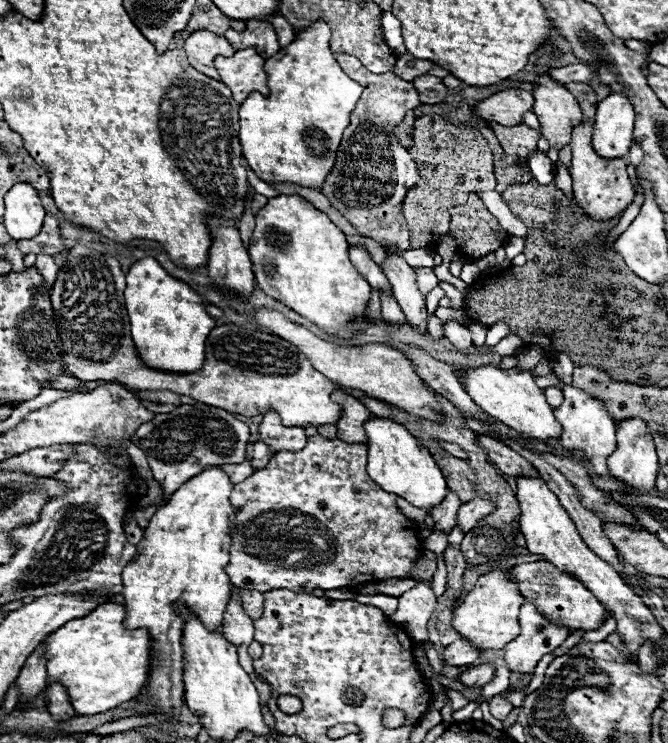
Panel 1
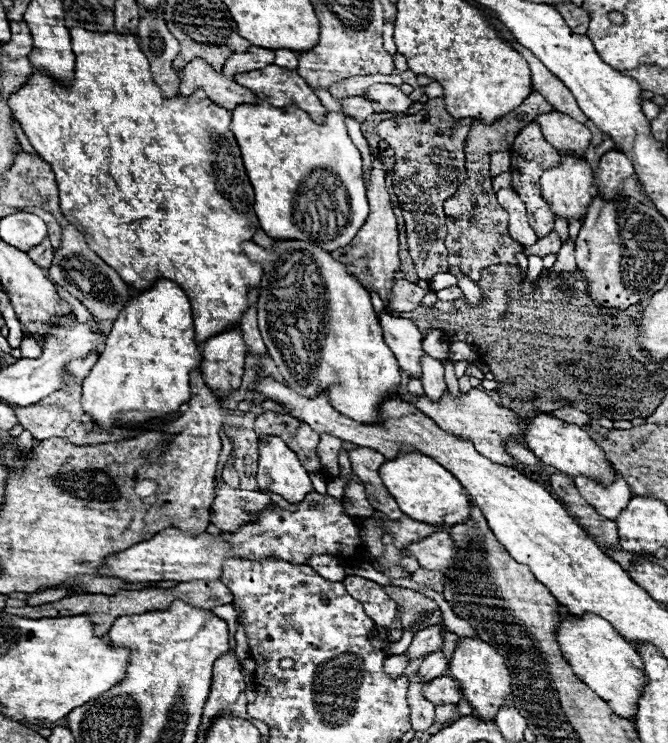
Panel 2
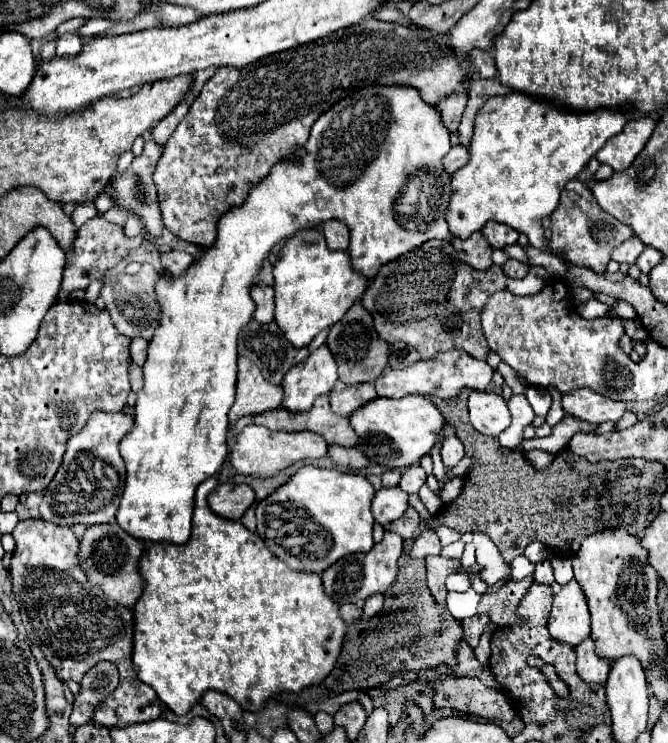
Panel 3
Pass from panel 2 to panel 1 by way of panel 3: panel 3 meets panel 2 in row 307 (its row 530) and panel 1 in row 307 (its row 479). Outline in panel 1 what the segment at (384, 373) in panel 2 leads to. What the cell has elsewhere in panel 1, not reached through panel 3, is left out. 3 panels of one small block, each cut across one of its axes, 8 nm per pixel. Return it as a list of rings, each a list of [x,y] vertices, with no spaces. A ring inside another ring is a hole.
[[[280,194],[256,214],[256,230],[248,246],[258,286],[288,308],[306,316],[324,332],[350,338],[354,328],[348,324],[366,312],[370,284],[356,272],[348,258],[346,236],[302,196]]]

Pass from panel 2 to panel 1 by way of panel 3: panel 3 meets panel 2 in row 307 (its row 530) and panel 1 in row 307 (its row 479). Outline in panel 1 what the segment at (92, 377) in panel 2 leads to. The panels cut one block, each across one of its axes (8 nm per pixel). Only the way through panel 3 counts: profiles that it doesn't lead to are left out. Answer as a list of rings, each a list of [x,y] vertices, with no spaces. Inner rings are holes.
[[[154,258],[134,262],[126,274],[126,310],[140,358],[150,368],[166,372],[196,372],[204,364],[204,342],[216,320],[206,312],[206,300],[186,282],[172,278]]]

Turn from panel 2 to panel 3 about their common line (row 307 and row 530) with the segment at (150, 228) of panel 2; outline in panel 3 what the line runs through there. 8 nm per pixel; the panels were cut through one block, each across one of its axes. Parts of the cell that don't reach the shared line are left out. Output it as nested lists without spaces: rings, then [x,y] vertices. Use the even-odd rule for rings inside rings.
[[[204,482],[198,486],[196,490],[196,502],[194,502],[194,516],[192,516],[192,534],[190,540],[186,544],[152,544],[140,558],[140,576],[144,580],[144,592],[138,598],[138,602],[134,604],[134,650],[132,650],[132,662],[134,662],[134,672],[136,676],[154,688],[154,692],[158,694],[158,698],[178,716],[186,714],[190,710],[192,704],[196,704],[200,700],[200,696],[206,690],[220,690],[228,696],[232,696],[242,708],[246,710],[260,710],[262,704],[276,692],[280,690],[292,690],[298,692],[306,686],[318,684],[322,682],[334,668],[336,658],[340,654],[342,648],[342,640],[344,640],[344,632],[346,632],[346,624],[344,620],[338,616],[338,606],[324,594],[322,590],[322,580],[320,574],[310,574],[310,572],[300,572],[300,570],[290,570],[286,566],[286,562],[280,562],[280,558],[276,558],[274,552],[268,550],[268,546],[264,544],[264,540],[256,534],[244,528],[244,524],[240,520],[228,520],[228,518],[220,518],[218,514],[214,514],[208,504],[206,504],[206,496],[214,490],[214,486],[208,490],[210,486],[206,486]]]

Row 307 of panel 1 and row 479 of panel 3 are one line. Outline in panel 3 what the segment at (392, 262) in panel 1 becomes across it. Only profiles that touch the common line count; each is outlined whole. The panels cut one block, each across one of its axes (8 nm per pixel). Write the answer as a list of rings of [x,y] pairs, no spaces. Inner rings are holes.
[[[408,466],[404,472],[402,472],[402,478],[400,478],[400,488],[404,492],[418,492],[420,486],[426,482],[426,472],[422,466]]]

